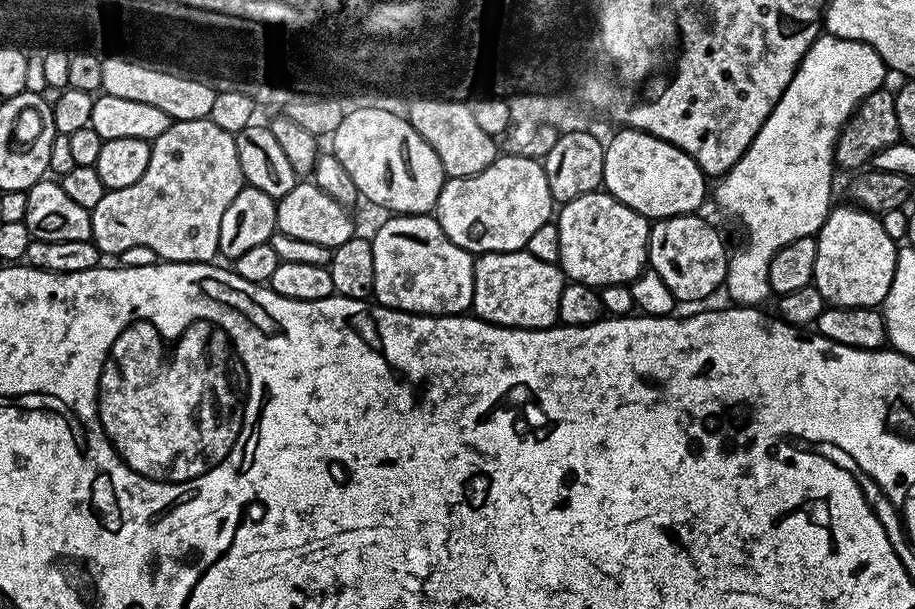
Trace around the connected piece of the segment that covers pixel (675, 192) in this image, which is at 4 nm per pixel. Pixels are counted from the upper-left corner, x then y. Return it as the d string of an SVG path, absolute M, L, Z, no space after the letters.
M624 128L604 149L603 187L630 210L647 216L649 221L671 216L690 216L701 211L704 204L703 170L678 146L637 128Z

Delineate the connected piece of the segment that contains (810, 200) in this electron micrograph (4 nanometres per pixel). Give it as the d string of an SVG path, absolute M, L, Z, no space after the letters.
M821 34L806 50L790 86L778 98L770 118L762 122L762 130L754 134L754 142L734 162L729 172L715 181L716 204L728 216L740 216L744 227L744 245L728 257L728 278L726 293L733 305L760 306L767 296L773 295L770 286L770 262L782 246L790 246L798 238L815 236L826 222L832 201L832 168L836 164L836 143L844 125L855 114L868 95L883 89L884 79L890 76L890 69L874 49L861 40L847 40Z

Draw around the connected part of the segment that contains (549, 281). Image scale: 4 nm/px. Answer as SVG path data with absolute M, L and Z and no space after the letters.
M526 250L486 252L477 255L474 260L474 298L471 311L480 319L503 328L550 328L559 321L558 301L562 299L565 283L566 277L557 265L542 262L542 258L534 258L534 254Z

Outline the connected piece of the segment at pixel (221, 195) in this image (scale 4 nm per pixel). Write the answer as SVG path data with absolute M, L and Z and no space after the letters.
M210 119L178 120L168 127L166 134L162 134L157 140L151 141L151 146L150 166L146 166L146 171L142 173L142 178L138 178L138 182L133 182L130 186L122 186L122 190L107 189L102 202L98 202L98 206L94 206L90 210L92 214L92 243L96 245L97 250L105 257L119 257L120 252L122 250L130 250L130 246L150 246L150 250L154 250L156 257L164 262L206 264L215 261L220 251L218 234L222 231L222 217L226 215L226 209L230 206L230 202L234 202L234 197L238 195L238 190L242 190L246 186L246 181L242 174L242 166L238 166L238 146L236 145L235 135L222 130L222 126L214 126L214 122Z

